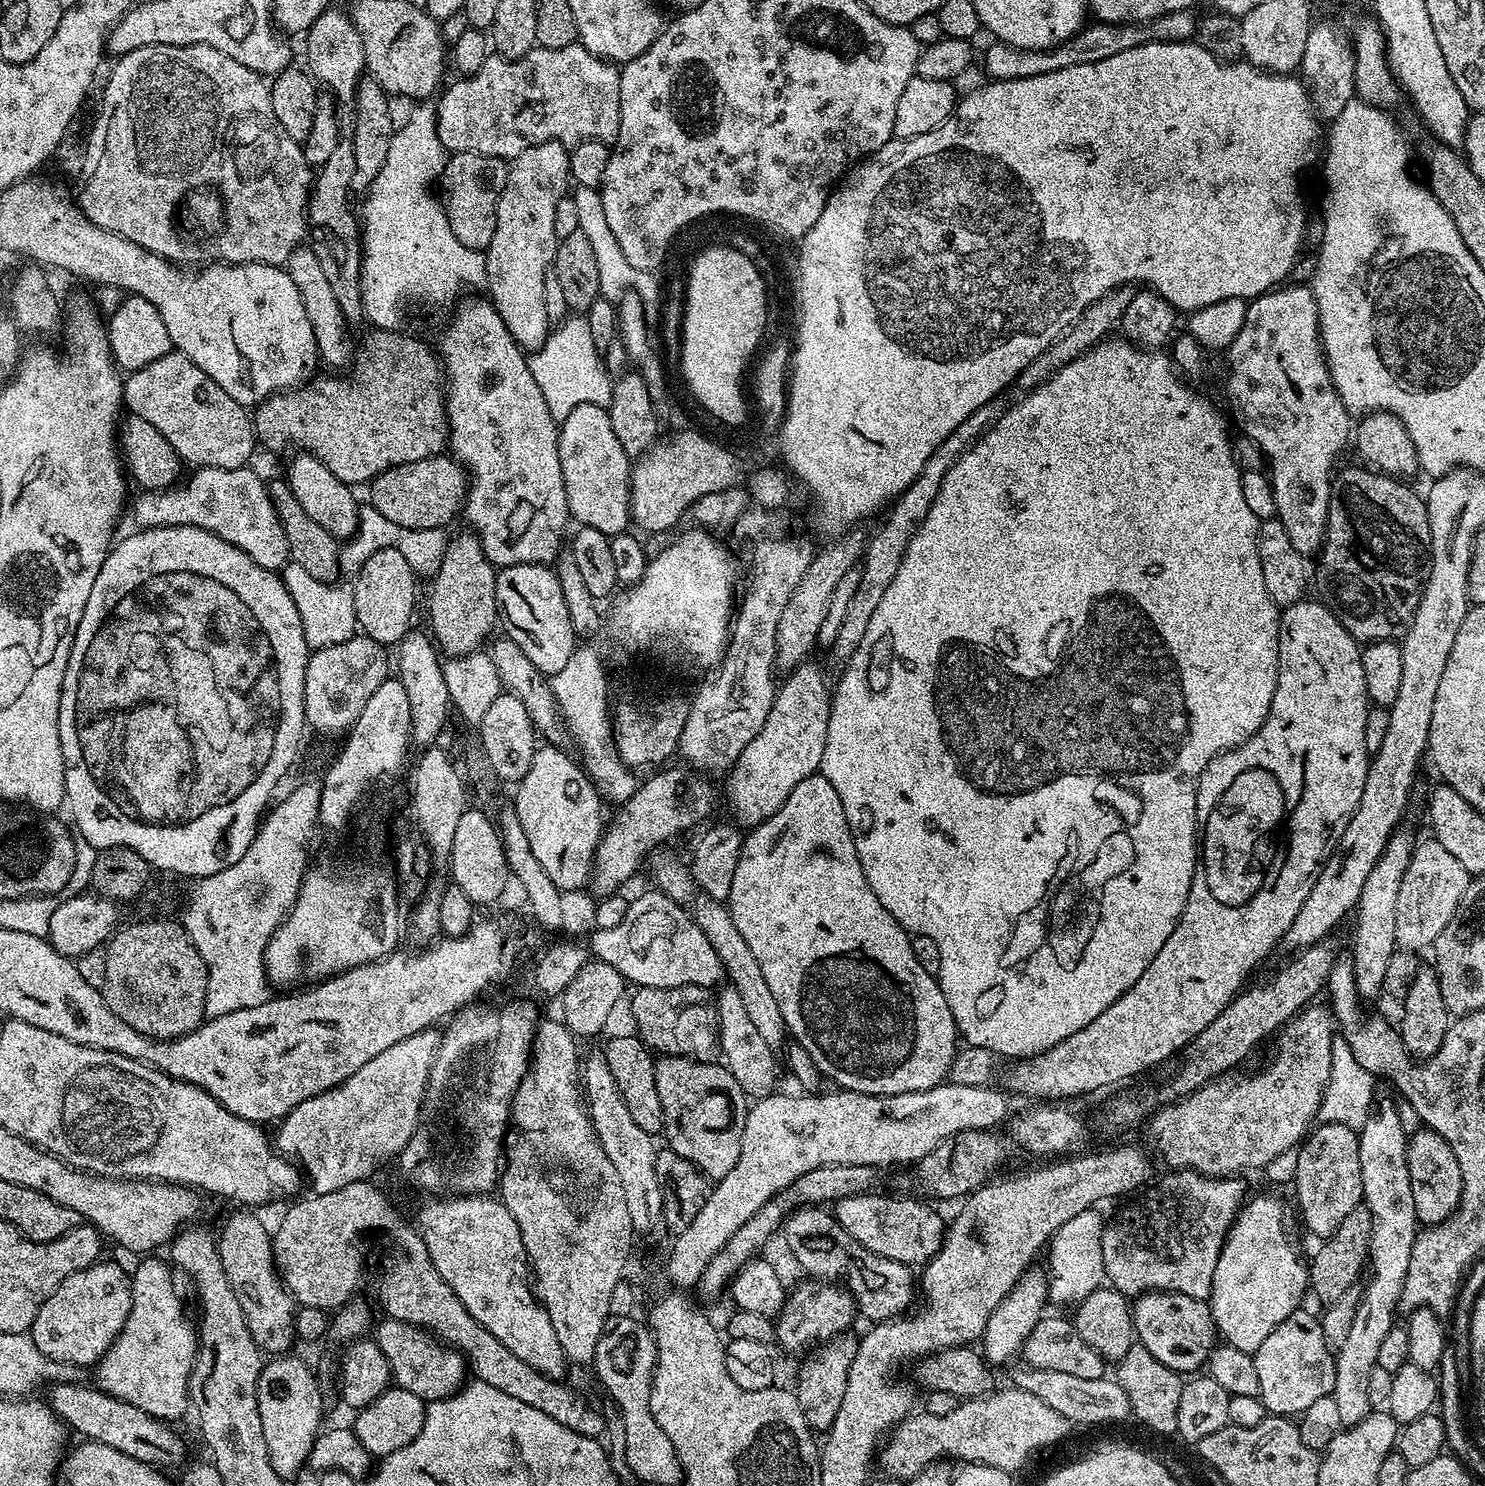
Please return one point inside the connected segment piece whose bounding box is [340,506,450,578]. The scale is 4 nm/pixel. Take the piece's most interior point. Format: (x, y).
(424, 549)

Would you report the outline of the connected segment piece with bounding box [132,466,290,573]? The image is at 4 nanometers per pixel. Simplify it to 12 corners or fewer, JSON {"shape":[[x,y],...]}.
{"shape":[[251,467],[141,491],[141,529],[192,526],[279,573],[286,530]]}

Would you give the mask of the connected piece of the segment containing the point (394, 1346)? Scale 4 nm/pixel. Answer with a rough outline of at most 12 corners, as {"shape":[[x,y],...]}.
{"shape":[[391,1318],[373,1329],[395,1387],[425,1402],[460,1391],[461,1353]]}

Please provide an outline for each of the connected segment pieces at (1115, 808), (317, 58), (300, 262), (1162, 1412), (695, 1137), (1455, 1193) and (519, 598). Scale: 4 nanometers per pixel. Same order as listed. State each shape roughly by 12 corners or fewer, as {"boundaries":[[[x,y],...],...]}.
{"boundaries":[[[1105,339],[950,466],[820,772],[965,1045],[1154,962],[1268,717],[1224,416]],[[325,11],[306,33],[309,73],[351,103],[365,48],[351,17]],[[309,245],[286,265],[322,364],[347,369],[356,344]],[[1133,1342],[1115,1365],[1132,1416],[1176,1432],[1184,1380]],[[661,1055],[667,1147],[709,1181],[742,1150],[749,1097],[723,1063]],[[1417,1127],[1408,1169],[1417,1221],[1441,1224],[1462,1198],[1446,1138]],[[549,565],[496,574],[503,635],[549,678],[578,647]]]}

